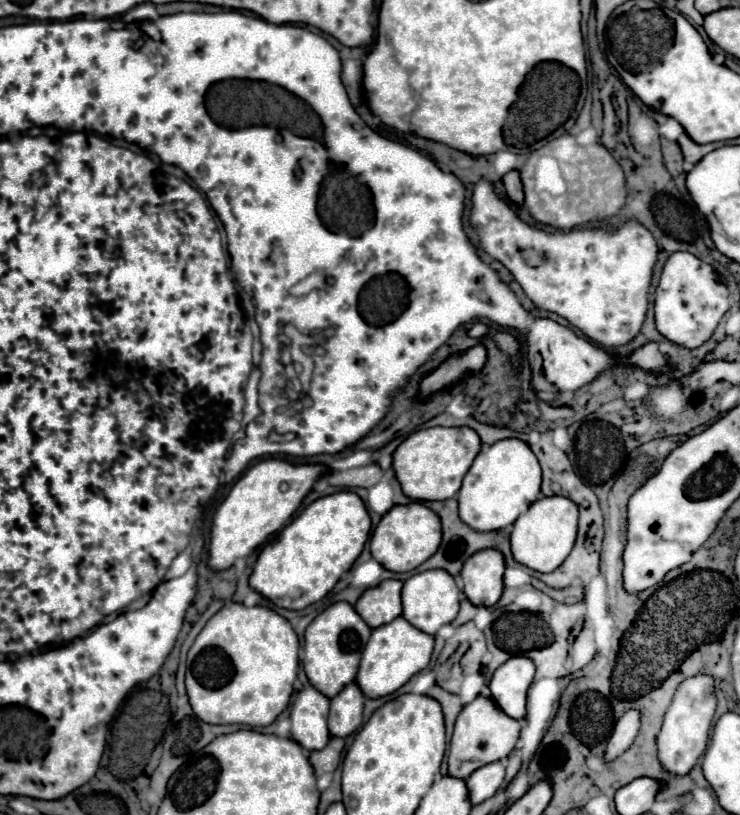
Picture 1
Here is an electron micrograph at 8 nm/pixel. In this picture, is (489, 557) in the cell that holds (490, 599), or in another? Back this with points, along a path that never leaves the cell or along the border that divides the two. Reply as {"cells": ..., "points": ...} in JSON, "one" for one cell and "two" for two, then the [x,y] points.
{"cells":"one","points":[[487,578]]}

